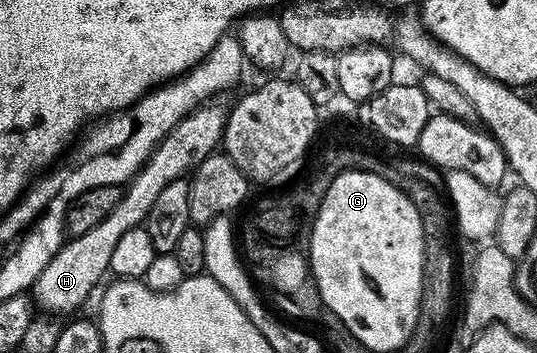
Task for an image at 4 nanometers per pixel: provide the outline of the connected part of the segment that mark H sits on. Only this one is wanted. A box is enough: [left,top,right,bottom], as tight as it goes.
[29,101,229,317]

